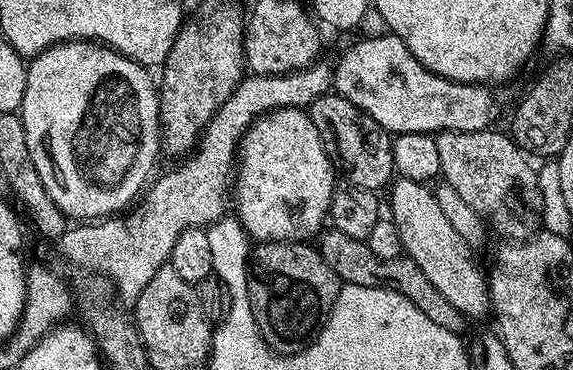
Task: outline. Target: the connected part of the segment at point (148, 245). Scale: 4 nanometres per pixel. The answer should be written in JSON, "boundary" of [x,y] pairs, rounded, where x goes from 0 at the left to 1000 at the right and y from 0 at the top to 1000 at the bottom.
{"boundary":[[[551,168],[517,195],[482,205],[426,203],[424,219],[410,235],[407,254],[400,254],[386,297],[379,297],[373,319],[358,341],[339,408],[325,427],[314,430],[307,454],[295,457],[291,476],[281,478],[264,511],[258,505],[248,522],[250,551],[237,549],[227,565],[230,573],[223,570],[213,589],[187,589],[178,600],[138,600],[119,614],[117,630],[99,651],[99,668],[106,678],[166,681],[161,692],[148,695],[140,714],[127,714],[120,724],[120,768],[133,816],[148,832],[204,803],[232,816],[260,768],[260,754],[274,741],[274,730],[297,705],[302,654],[309,654],[309,643],[325,616],[353,616],[373,605],[377,595],[391,592],[394,573],[389,570],[394,562],[398,570],[400,562],[400,478],[414,432],[414,403],[424,359],[450,316],[478,303],[483,292],[534,295],[553,265],[572,257],[581,238],[581,184],[576,170],[564,170]]]}

